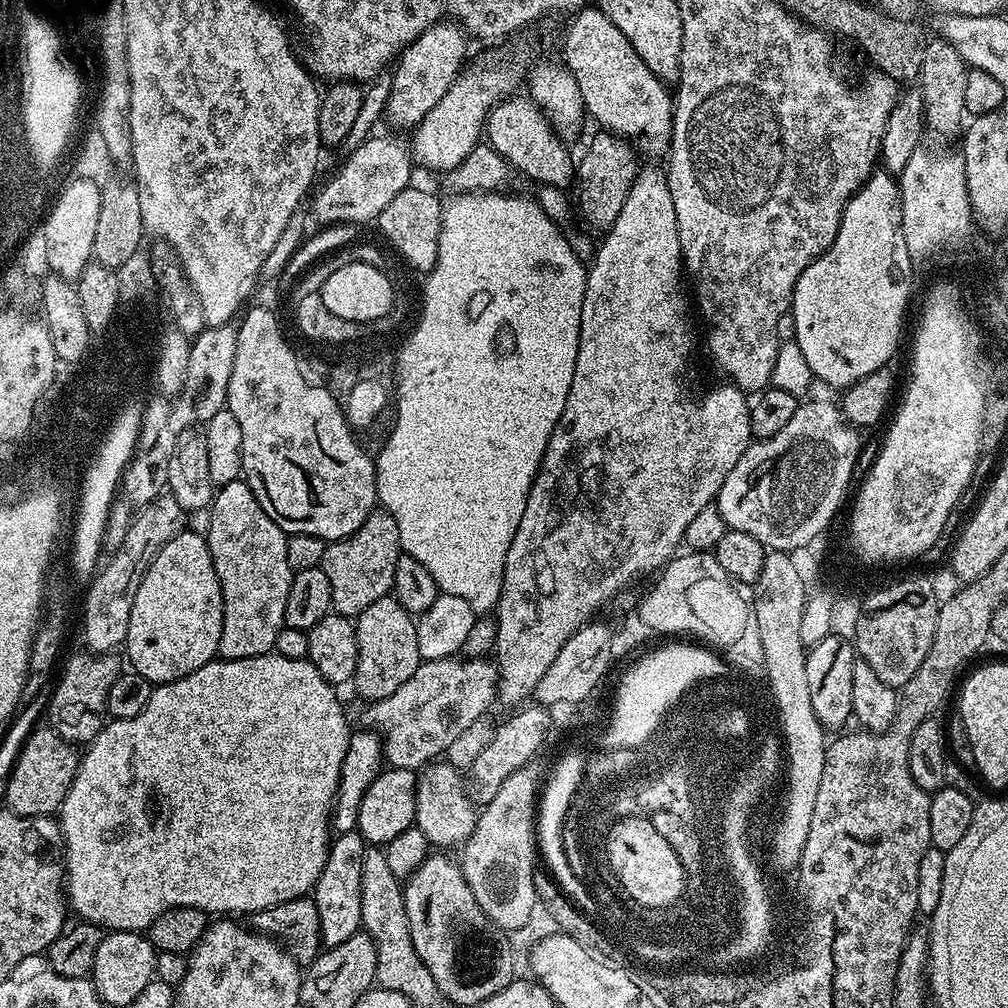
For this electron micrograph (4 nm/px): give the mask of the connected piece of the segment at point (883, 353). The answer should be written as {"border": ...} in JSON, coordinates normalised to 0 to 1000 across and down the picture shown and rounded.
{"border":[[[876,169],[866,170],[865,174],[853,184],[852,188],[841,198],[841,203],[837,205],[837,211],[833,217],[833,227],[827,236],[827,240],[792,276],[792,280],[786,289],[786,305],[784,307],[784,318],[790,324],[788,338],[796,347],[796,352],[803,360],[807,374],[811,378],[822,381],[825,385],[840,387],[844,381],[852,381],[867,367],[878,364],[881,357],[889,349],[889,344],[893,341],[893,332],[897,329],[897,316],[901,313],[901,301],[905,298],[905,268],[907,261],[904,254],[900,252],[899,240],[895,232],[895,204],[893,203],[893,185],[888,174]]]}

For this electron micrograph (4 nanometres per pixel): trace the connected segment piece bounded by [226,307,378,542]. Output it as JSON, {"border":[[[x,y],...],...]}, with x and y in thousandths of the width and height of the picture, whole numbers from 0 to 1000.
{"border":[[[247,305],[241,311],[240,316],[237,318],[235,329],[235,346],[232,350],[231,366],[227,373],[227,387],[225,393],[224,404],[230,408],[232,415],[236,415],[236,423],[240,426],[240,475],[248,482],[248,486],[252,486],[252,494],[256,494],[256,498],[260,502],[260,506],[264,506],[264,510],[268,510],[268,514],[272,514],[274,521],[283,530],[295,528],[296,530],[312,530],[315,534],[319,534],[322,538],[338,536],[347,530],[351,530],[351,526],[355,526],[355,522],[359,522],[359,518],[363,518],[363,514],[374,503],[373,494],[373,462],[370,453],[361,449],[362,441],[349,434],[349,429],[345,426],[346,414],[333,406],[329,397],[321,392],[321,389],[311,388],[311,384],[306,384],[299,376],[299,372],[295,372],[296,364],[295,350],[290,350],[290,345],[286,342],[286,337],[282,334],[282,329],[278,326],[278,317],[266,306],[250,306]]]}

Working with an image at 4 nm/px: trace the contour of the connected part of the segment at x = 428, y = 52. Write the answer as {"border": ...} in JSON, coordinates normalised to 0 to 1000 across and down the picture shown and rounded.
{"border":[[[438,21],[424,28],[396,57],[390,70],[383,107],[385,119],[393,127],[412,128],[427,113],[442,90],[459,70],[462,59],[460,30],[447,21]]]}

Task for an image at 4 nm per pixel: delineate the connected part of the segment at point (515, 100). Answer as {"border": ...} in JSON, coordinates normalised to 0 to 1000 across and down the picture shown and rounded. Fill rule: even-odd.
{"border":[[[509,93],[488,106],[482,124],[482,139],[500,158],[505,168],[517,171],[533,184],[548,184],[563,188],[569,179],[569,155],[560,148],[557,136],[548,126],[539,109],[523,94]]]}

